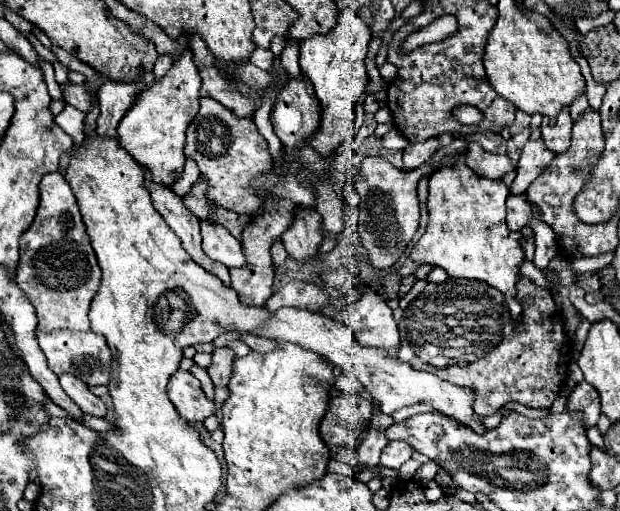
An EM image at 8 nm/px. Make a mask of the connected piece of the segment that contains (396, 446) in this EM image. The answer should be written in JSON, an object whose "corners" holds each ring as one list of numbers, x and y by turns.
{"corners":[[394,440,384,448,380,464,398,470,406,460,410,460,410,456,412,456,412,446,408,446,408,442,404,440]]}

